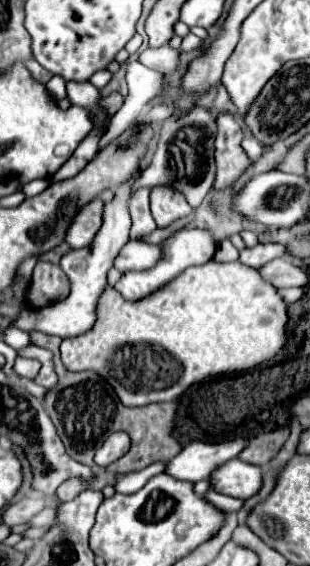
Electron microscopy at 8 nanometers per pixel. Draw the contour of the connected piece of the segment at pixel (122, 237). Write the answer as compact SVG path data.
M126 183L116 189L116 199L104 205L104 225L98 231L98 237L86 249L74 249L62 257L60 267L70 279L70 295L64 301L58 301L42 309L24 309L20 313L20 319L16 321L16 327L20 327L22 331L42 331L46 335L58 335L62 339L84 335L94 327L94 323L98 321L96 315L98 301L108 285L108 271L114 267L120 249L128 243L128 231L130 231L128 199L130 199L130 185Z

